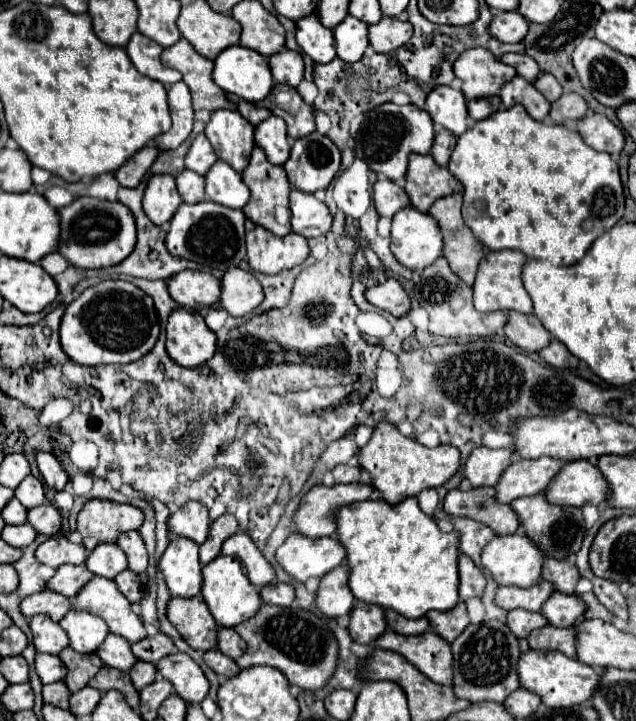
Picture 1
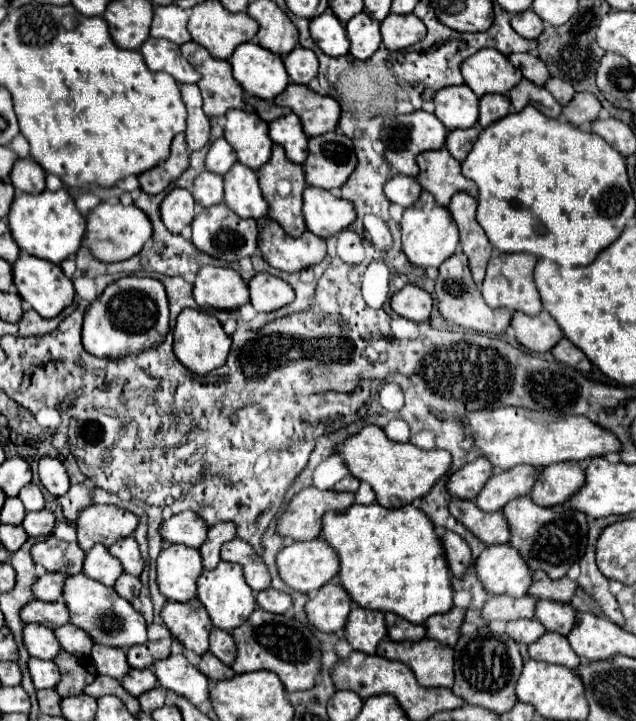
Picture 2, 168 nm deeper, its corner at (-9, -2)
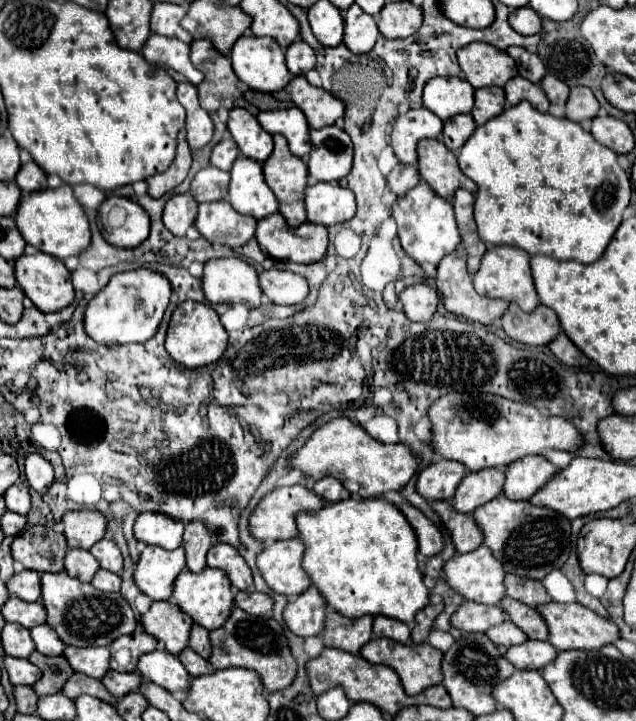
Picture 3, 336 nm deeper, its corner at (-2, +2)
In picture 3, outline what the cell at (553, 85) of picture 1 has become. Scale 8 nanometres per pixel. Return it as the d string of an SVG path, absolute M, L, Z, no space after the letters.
M547 74L547 76L539 82L539 86L543 88L543 92L547 94L547 98L549 98L549 102L551 102L551 104L565 104L565 102L567 102L569 86L567 86L565 82L557 80L555 76Z

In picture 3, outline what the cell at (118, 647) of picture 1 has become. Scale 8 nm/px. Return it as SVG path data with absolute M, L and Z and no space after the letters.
M85 646L85 648L65 648L63 658L71 664L75 672L83 672L91 678L101 680L105 672L109 670L109 650L97 648L97 646Z

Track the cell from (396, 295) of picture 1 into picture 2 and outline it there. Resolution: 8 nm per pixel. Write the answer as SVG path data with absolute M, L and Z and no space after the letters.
M406 284L402 290L392 294L392 310L412 322L426 322L432 310L432 296L414 284Z

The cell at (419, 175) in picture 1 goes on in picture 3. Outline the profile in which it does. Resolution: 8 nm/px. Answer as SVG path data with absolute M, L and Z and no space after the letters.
M437 138L421 140L417 152L419 152L419 174L439 196L451 200L459 186L473 194L477 192L477 184L461 172L457 156L451 150L447 150L441 140Z

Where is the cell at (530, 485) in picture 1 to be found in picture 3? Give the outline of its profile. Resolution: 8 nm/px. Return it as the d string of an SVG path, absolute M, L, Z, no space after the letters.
M487 468L469 472L457 486L453 508L461 514L471 514L475 508L501 494L501 468Z

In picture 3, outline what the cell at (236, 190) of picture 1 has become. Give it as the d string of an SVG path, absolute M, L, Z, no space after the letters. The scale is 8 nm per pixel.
M245 156L235 160L231 168L229 202L239 214L253 216L255 220L267 218L279 210L279 202L265 182L261 162Z

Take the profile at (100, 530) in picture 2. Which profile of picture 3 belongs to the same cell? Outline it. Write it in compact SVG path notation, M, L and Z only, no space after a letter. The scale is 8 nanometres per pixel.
M93 510L67 512L63 516L63 534L67 538L69 548L89 550L97 540L103 538L105 524L105 516Z

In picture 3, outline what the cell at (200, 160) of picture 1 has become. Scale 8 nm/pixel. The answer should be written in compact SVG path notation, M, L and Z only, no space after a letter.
M225 132L223 140L211 152L211 164L219 170L231 170L237 156L239 156L239 148L237 148L235 140Z

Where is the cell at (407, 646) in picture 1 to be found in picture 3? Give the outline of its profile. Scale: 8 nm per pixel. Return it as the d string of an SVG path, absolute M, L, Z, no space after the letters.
M369 640L361 652L359 652L367 662L371 664L385 664L389 668L393 668L397 672L397 676L401 678L401 684L405 688L405 694L415 696L419 692L423 692L425 688L431 688L435 684L441 684L443 674L441 674L441 660L443 654L435 648L431 648L429 644L397 644L395 640Z

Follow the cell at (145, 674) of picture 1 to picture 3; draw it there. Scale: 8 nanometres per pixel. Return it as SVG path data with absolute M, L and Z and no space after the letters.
M109 670L105 676L103 676L103 686L109 690L111 696L115 698L121 698L133 690L137 690L137 684L141 682L141 678L137 674L121 674L121 672L113 672Z

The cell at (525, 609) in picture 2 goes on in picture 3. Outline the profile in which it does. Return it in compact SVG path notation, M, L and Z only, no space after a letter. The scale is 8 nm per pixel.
M465 600L451 616L451 626L461 632L487 632L491 626L497 626L503 620L505 612L501 612L499 606L473 604Z

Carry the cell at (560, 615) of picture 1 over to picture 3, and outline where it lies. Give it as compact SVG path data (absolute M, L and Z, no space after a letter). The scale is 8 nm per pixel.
M503 596L501 610L509 616L509 620L513 624L517 624L517 628L521 628L527 634L529 640L547 640L549 638L545 622L535 612L535 608L529 608L525 604L517 604L517 600L511 600L509 596Z

